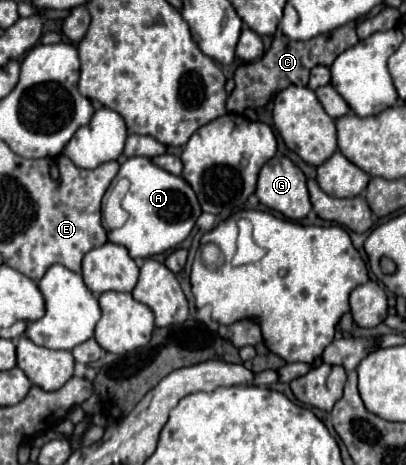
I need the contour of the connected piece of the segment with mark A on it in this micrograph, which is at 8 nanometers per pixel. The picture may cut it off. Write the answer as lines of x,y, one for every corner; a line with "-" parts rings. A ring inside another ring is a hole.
128,158
113,181
120,177
130,180
130,188
122,198
122,208
130,218
122,228
108,232
108,241
128,248
132,258
148,258
172,250
188,238
202,210
196,194
184,178
162,170
150,158

